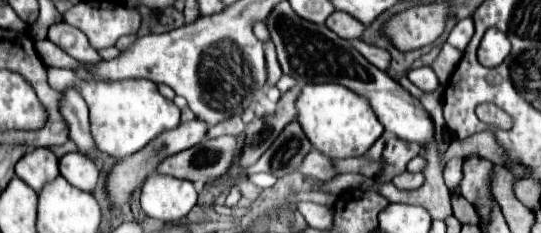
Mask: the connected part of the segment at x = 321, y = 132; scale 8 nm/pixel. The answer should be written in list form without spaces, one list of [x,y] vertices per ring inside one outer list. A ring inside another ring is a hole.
[[[306,85],[296,101],[296,111],[302,131],[306,133],[310,143],[328,159],[360,157],[384,133],[384,127],[374,115],[368,101],[354,95],[350,89],[342,85]]]

